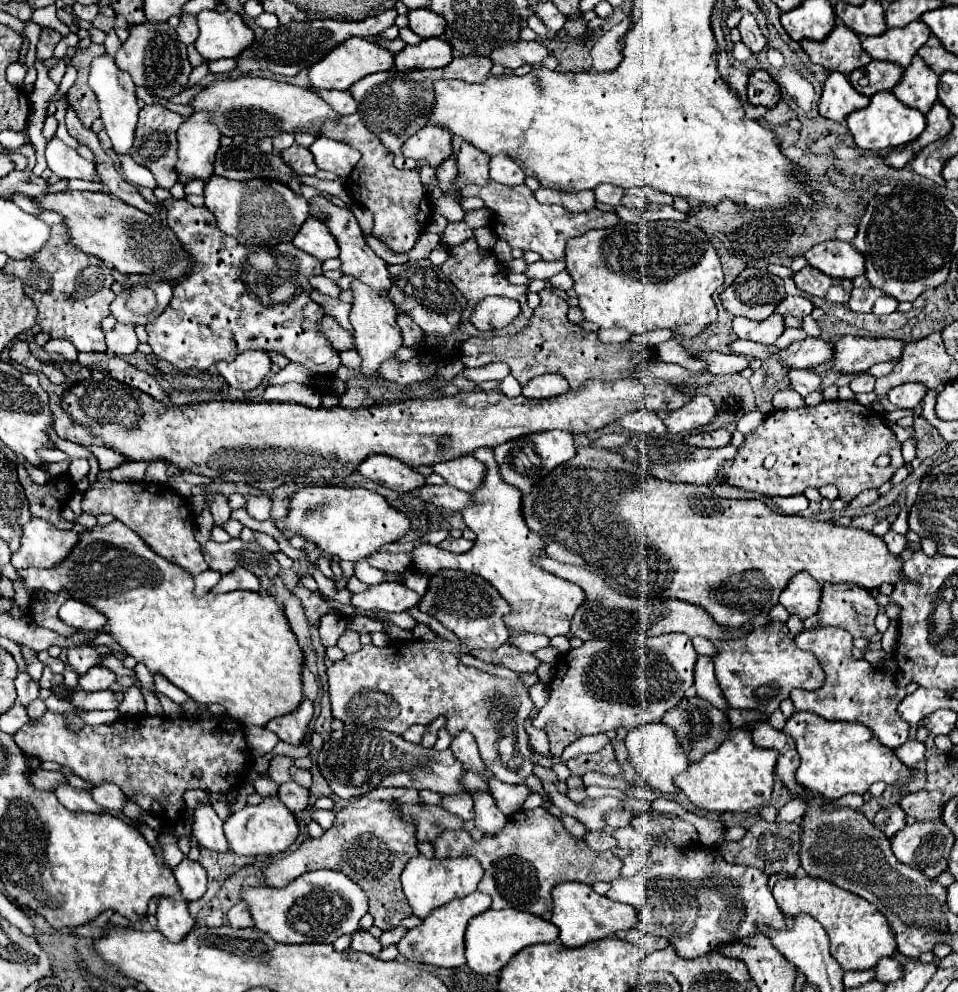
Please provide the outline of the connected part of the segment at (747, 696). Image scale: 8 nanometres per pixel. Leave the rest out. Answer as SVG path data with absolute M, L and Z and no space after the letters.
M772 621L770 625L754 629L742 639L716 641L714 645L718 649L718 655L714 659L716 681L728 701L728 707L760 711L760 721L768 721L770 715L780 707L780 703L790 697L792 689L800 687L816 691L824 685L824 671L818 657L814 653L798 649L794 635L780 621Z

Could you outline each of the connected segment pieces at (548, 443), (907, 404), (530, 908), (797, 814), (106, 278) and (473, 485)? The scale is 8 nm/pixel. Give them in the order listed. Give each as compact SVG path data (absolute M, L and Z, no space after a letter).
M544 431L544 433L532 433L528 437L520 437L516 441L508 441L504 445L498 445L494 449L494 459L500 469L500 477L504 483L514 485L522 491L522 495L528 495L532 487L546 477L552 469L556 469L560 463L572 459L576 455L574 437L566 431Z
M906 383L906 385L898 385L898 387L890 389L888 399L890 399L890 403L894 403L900 409L914 409L922 403L926 391L928 389L920 383Z
M544 807L532 809L532 811L518 811L508 819L508 825L502 829L502 833L494 837L482 837L480 841L474 841L468 831L444 831L440 839L434 841L436 857L438 859L456 859L456 857L476 857L480 865L484 867L484 877L478 883L478 891L486 893L492 897L492 909L520 909L532 915L542 915L552 909L552 889L558 883L564 881L578 881L578 883L588 883L594 885L596 881L614 881L620 877L620 867L622 861L606 851L606 853L596 853L592 851L584 841L576 841L570 837L570 833L564 829L564 825Z
M796 797L792 801L788 801L780 811L778 811L778 817L776 817L776 823L782 823L782 821L790 821L790 823L798 823L800 817L804 815L804 803L802 803L802 797Z
M64 225L50 227L50 241L36 253L36 257L8 259L2 271L12 273L22 281L26 295L38 307L38 323L42 325L42 331L48 331L52 339L68 339L78 351L106 351L100 323L110 315L108 307L114 301L110 289L114 281L112 269L106 267L104 261L78 251Z
M458 457L436 463L432 467L434 473L442 475L448 485L466 493L474 493L480 487L480 481L484 481L484 465L480 465L476 457Z

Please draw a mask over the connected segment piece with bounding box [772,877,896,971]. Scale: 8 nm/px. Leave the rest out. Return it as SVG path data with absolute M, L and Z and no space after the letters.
M788 877L780 879L774 889L774 899L778 909L786 917L798 917L802 913L812 915L830 937L832 957L844 971L866 971L872 969L882 957L892 957L896 953L896 939L886 917L876 909L876 905L852 895L828 881L812 877Z

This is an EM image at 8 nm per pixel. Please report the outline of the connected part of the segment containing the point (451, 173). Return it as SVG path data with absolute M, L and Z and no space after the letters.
M454 155L450 159L444 161L444 165L440 165L440 169L436 169L436 177L438 177L438 187L442 189L442 193L452 193L454 187L454 177L456 177L456 163L454 163Z

